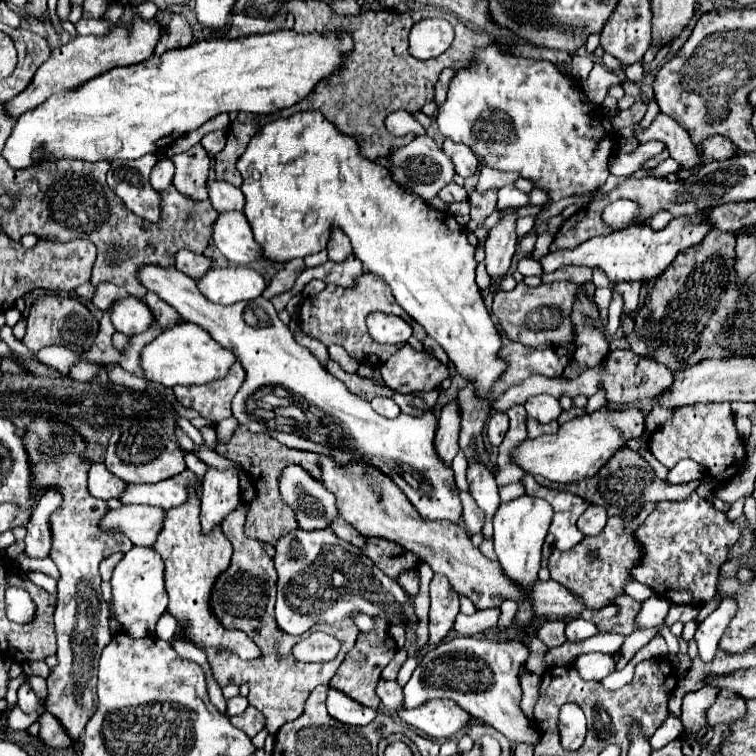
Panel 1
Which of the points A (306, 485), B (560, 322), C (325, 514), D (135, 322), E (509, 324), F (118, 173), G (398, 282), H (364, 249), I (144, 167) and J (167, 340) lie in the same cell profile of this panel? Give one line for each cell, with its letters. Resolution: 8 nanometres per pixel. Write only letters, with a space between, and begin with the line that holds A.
A C
B E
D
F I
G H
J

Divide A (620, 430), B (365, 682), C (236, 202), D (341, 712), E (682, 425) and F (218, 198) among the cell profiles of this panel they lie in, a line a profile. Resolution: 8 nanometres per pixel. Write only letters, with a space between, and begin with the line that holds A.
A
B
C F
D
E

